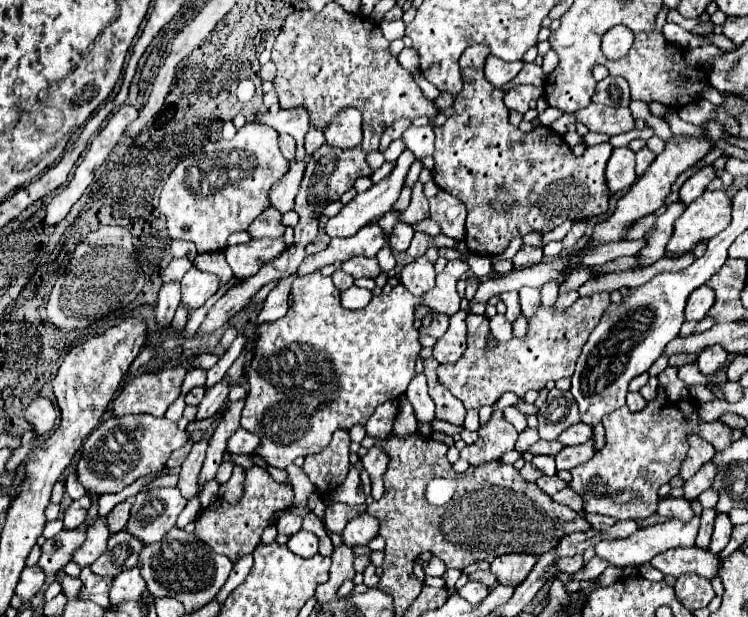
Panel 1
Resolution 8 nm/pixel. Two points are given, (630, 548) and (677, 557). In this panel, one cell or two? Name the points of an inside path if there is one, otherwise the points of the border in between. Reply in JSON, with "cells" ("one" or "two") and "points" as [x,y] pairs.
{"cells":"two","points":[[650,563],[650,560],[656,554],[661,554],[672,548],[692,547],[695,545]]}

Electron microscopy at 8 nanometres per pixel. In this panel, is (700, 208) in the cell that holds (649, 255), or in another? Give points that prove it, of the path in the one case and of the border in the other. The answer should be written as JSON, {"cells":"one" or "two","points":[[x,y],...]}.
{"cells":"two","points":[[666,252],[666,246],[670,238],[672,238],[674,224],[686,211],[687,205]]}

